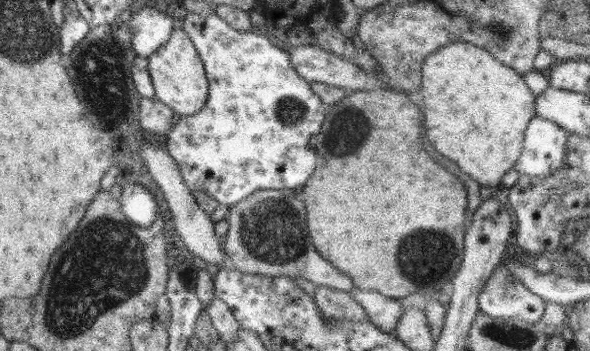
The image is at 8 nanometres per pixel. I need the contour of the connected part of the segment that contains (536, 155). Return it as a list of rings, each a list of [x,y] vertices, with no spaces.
[[[533,117],[524,132],[523,148],[514,167],[520,174],[546,177],[564,165],[569,132],[543,117]]]

